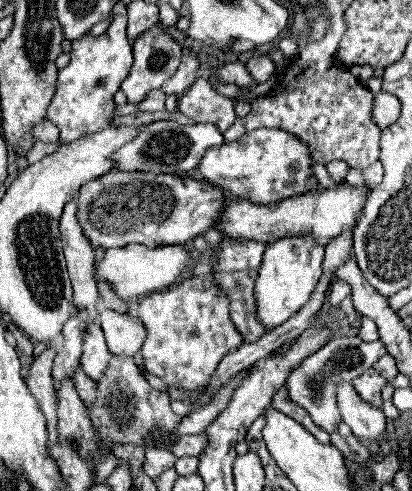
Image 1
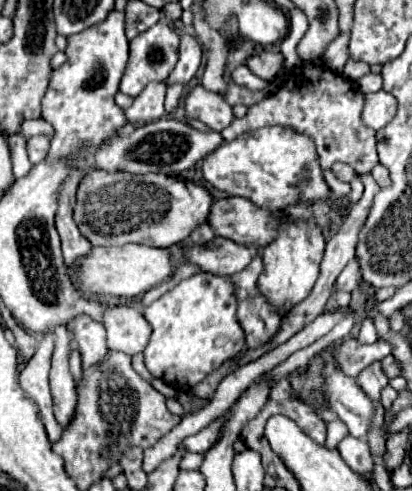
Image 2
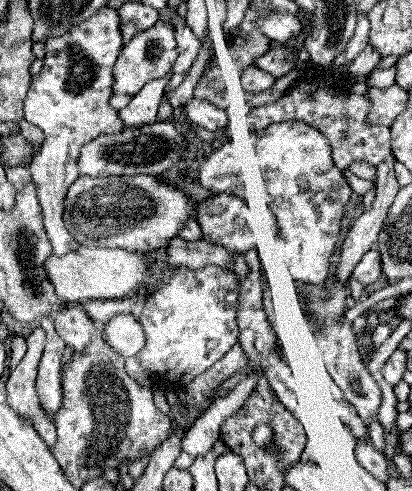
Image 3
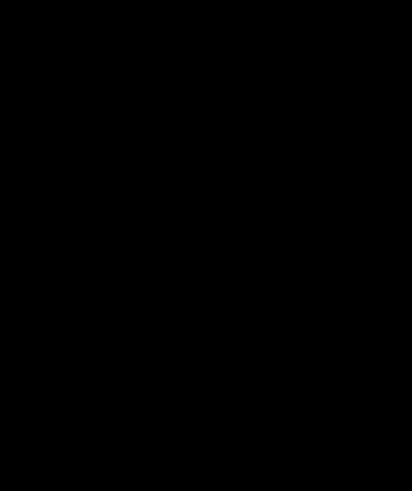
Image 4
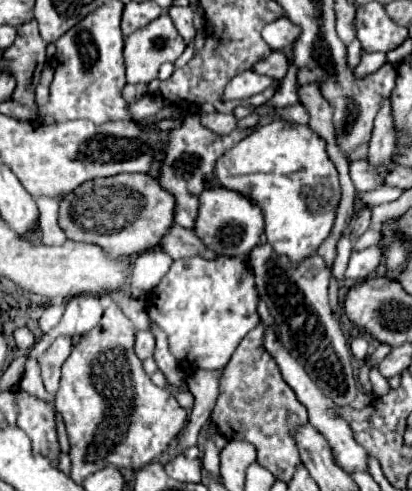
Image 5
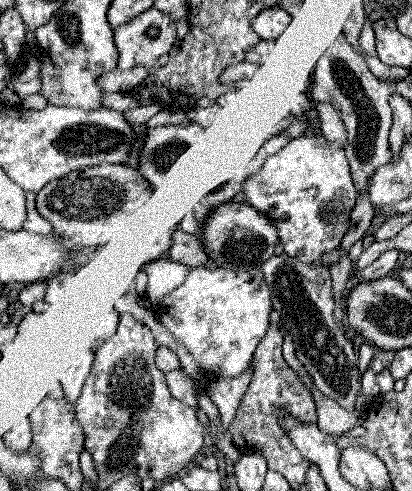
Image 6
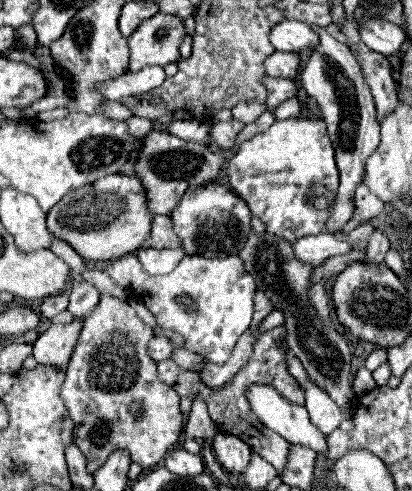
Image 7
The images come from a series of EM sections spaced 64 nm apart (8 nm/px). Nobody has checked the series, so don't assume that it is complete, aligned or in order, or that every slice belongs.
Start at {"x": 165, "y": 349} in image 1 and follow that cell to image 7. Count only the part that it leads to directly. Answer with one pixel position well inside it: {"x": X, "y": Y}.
{"x": 209, "y": 301}

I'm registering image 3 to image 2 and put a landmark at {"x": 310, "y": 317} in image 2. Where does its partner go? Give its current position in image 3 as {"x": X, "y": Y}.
{"x": 323, "y": 313}

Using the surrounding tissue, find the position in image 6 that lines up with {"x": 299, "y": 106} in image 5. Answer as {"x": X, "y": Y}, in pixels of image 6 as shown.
{"x": 318, "y": 121}

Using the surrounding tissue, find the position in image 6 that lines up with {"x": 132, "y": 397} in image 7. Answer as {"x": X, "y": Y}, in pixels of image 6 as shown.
{"x": 149, "y": 411}

